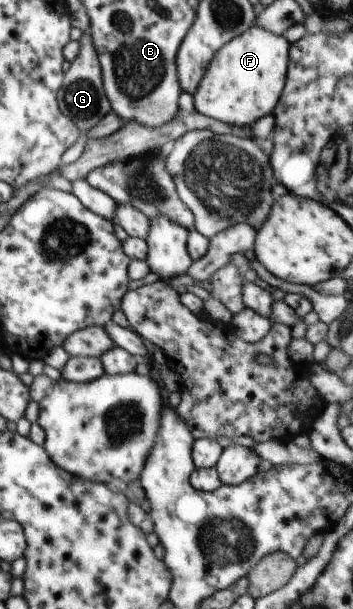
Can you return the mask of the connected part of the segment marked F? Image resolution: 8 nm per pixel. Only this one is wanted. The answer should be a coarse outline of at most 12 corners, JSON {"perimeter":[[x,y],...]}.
{"perimeter":[[254,23],[216,52],[195,109],[237,126],[273,113],[290,46]]}

